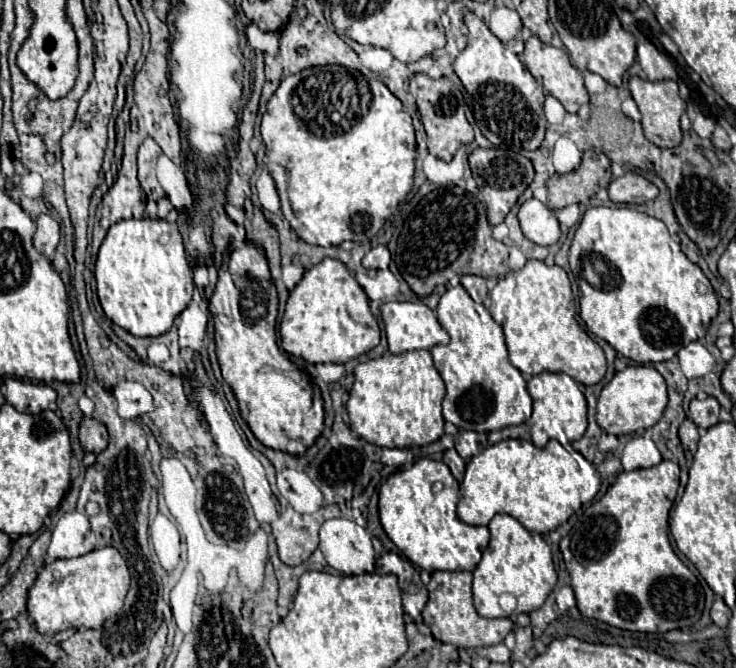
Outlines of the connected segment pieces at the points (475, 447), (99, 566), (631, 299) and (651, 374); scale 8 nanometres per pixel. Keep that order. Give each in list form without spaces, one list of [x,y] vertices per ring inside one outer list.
[[[461,432],[459,436],[457,436],[457,442],[455,442],[455,450],[459,452],[459,456],[463,458],[463,460],[469,460],[471,456],[475,456],[475,454],[479,454],[482,451],[483,446],[479,440],[481,437],[477,432]]]
[[[97,548],[85,556],[53,560],[51,564],[49,562],[43,564],[37,572],[35,582],[27,592],[27,610],[41,634],[57,634],[61,630],[79,628],[79,626],[101,628],[107,618],[115,616],[123,608],[127,590],[129,590],[129,570],[121,554],[115,548]]]
[[[600,189],[597,193],[597,198],[600,200],[606,199],[605,201],[608,199],[608,203],[602,203],[607,205],[587,208],[587,212],[583,214],[583,220],[581,220],[581,224],[579,224],[579,228],[577,228],[575,236],[573,236],[571,250],[569,250],[571,272],[573,272],[575,282],[577,282],[577,286],[579,286],[579,304],[581,304],[579,316],[581,316],[581,320],[587,324],[587,330],[589,330],[591,334],[603,338],[603,340],[609,342],[617,352],[621,352],[625,358],[629,358],[629,360],[633,360],[633,362],[639,362],[639,364],[653,362],[653,364],[657,364],[657,362],[671,360],[671,358],[679,352],[679,348],[683,348],[683,346],[687,346],[689,342],[699,340],[699,338],[705,336],[709,322],[717,316],[717,310],[719,310],[717,296],[715,296],[715,292],[713,292],[713,288],[711,288],[707,276],[701,272],[701,268],[699,268],[697,264],[693,264],[693,262],[681,252],[681,248],[679,248],[677,242],[671,240],[671,236],[669,236],[669,232],[667,232],[667,226],[665,226],[661,220],[657,220],[657,218],[653,218],[653,216],[649,216],[649,214],[645,214],[645,212],[639,212],[639,210],[631,205],[615,204],[609,199],[606,189]]]
[[[627,366],[601,390],[597,400],[597,424],[615,436],[631,434],[641,428],[651,428],[663,416],[667,406],[667,386],[663,376],[653,366]]]

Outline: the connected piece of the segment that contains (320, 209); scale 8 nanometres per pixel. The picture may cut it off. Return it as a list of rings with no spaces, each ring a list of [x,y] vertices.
[[[335,64],[315,66],[315,68],[305,68],[303,72],[297,72],[297,74],[289,76],[289,78],[285,78],[279,84],[279,88],[275,90],[275,94],[271,96],[271,100],[267,102],[267,112],[263,114],[263,120],[261,120],[261,138],[263,138],[263,144],[265,144],[265,152],[267,152],[269,174],[273,176],[273,180],[277,184],[277,190],[279,190],[281,212],[289,220],[289,224],[297,232],[297,236],[301,240],[305,240],[307,244],[337,246],[337,244],[341,244],[345,240],[369,242],[383,228],[385,220],[405,200],[407,192],[413,188],[413,170],[415,170],[415,154],[417,154],[415,148],[417,146],[415,146],[415,132],[413,132],[411,116],[403,110],[401,100],[397,96],[393,96],[389,92],[389,88],[381,80],[377,80],[377,78],[367,80],[365,76],[359,78],[357,74],[351,74],[345,66],[335,66]]]

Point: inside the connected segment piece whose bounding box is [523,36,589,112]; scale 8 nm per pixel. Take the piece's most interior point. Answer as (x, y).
(551, 65)

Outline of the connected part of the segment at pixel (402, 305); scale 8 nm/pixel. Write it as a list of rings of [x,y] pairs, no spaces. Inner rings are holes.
[[[421,300],[387,302],[380,308],[380,317],[385,334],[387,334],[391,354],[403,354],[403,352],[411,352],[411,350],[429,350],[437,344],[449,342],[449,334],[441,328],[437,314],[433,310],[429,310]]]

